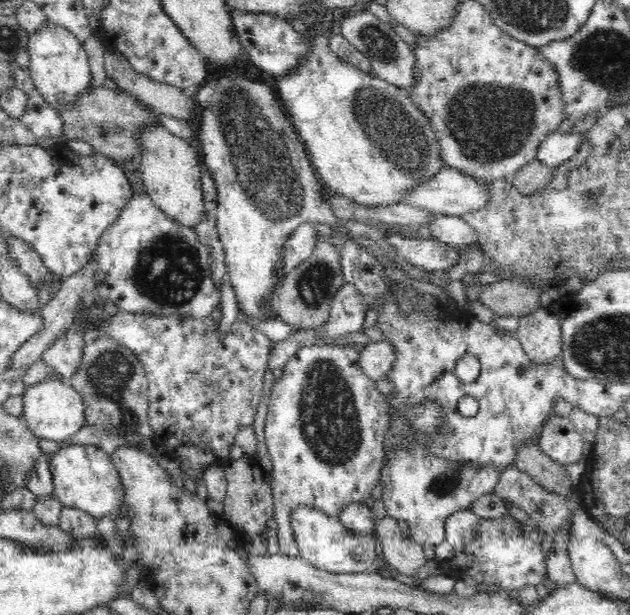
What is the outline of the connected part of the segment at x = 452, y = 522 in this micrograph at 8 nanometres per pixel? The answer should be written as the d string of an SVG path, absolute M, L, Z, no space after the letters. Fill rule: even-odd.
M468 509L453 512L444 524L446 542L453 547L460 548L460 546L474 540L476 530L478 530L478 522L480 522L480 517Z

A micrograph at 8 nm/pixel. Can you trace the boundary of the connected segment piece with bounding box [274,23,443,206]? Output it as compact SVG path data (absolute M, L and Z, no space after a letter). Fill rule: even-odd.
M320 24L301 26L298 33L308 43L308 50L302 54L294 70L286 70L278 78L274 75L276 90L286 108L287 117L304 144L310 163L320 174L325 188L339 192L364 206L384 206L398 204L402 200L402 192L438 174L438 170L443 168L439 140L434 135L431 121L414 107L405 90L389 84L373 72L366 73L340 60L331 51L328 33L322 32Z

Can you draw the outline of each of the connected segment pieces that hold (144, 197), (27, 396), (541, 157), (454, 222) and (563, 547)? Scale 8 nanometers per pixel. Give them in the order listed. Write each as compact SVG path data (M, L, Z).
M142 187L135 191L125 204L118 219L105 232L102 232L90 259L96 265L94 288L90 298L108 300L126 313L150 313L160 317L192 317L207 319L217 317L220 308L220 289L214 282L209 263L209 250L199 241L194 228L180 225L154 204L150 195Z
M50 377L25 386L22 392L22 415L30 430L40 439L64 442L84 426L84 401L80 393L74 390L61 377Z
M567 132L550 133L544 136L536 152L536 160L551 169L566 163L578 153L582 143L581 134L569 134Z
M435 214L435 218L426 225L428 225L434 241L446 243L456 251L478 240L476 232L459 217Z
M565 533L559 534L552 544L551 553L547 556L547 577L557 588L564 588L577 582L567 551L568 543L569 537Z

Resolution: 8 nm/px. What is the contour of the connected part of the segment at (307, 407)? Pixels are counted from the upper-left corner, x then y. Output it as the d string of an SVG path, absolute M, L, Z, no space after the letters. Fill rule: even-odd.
M306 344L300 346L282 367L281 377L271 388L264 436L272 461L270 488L279 552L298 556L299 548L291 521L294 509L308 506L328 516L338 517L347 504L362 502L378 484L380 470L384 466L383 443L389 426L389 403L388 398L376 389L375 380L360 369L360 352L352 344Z

